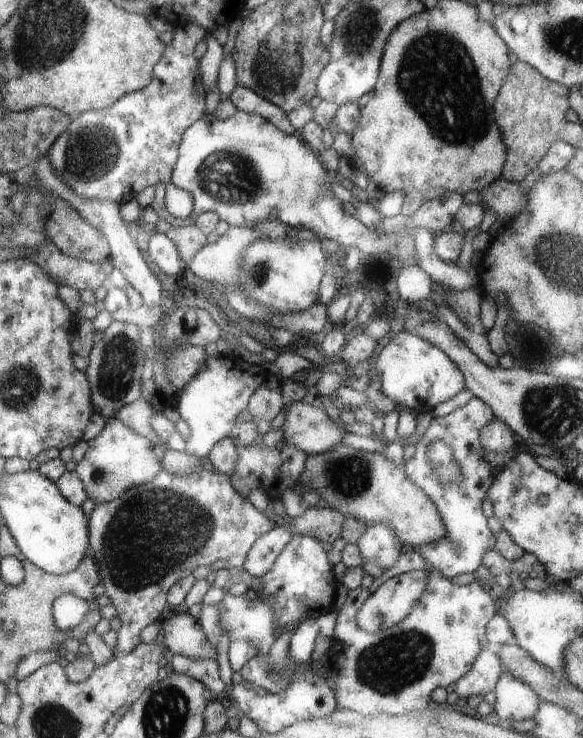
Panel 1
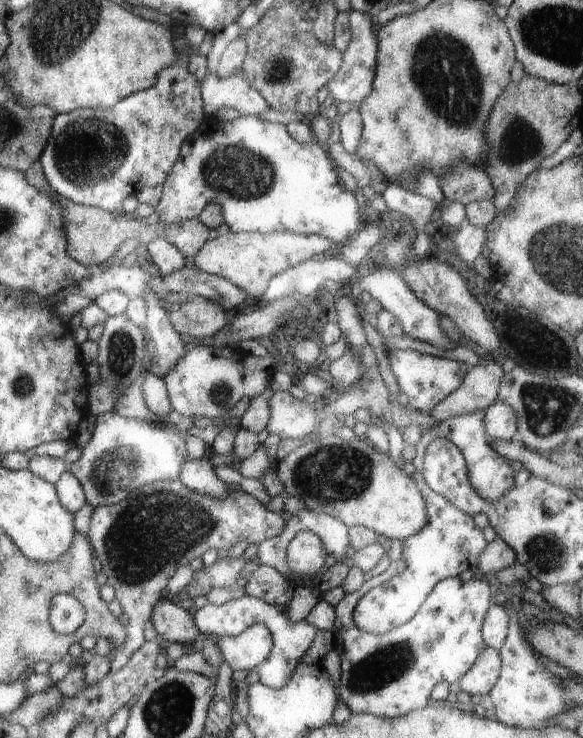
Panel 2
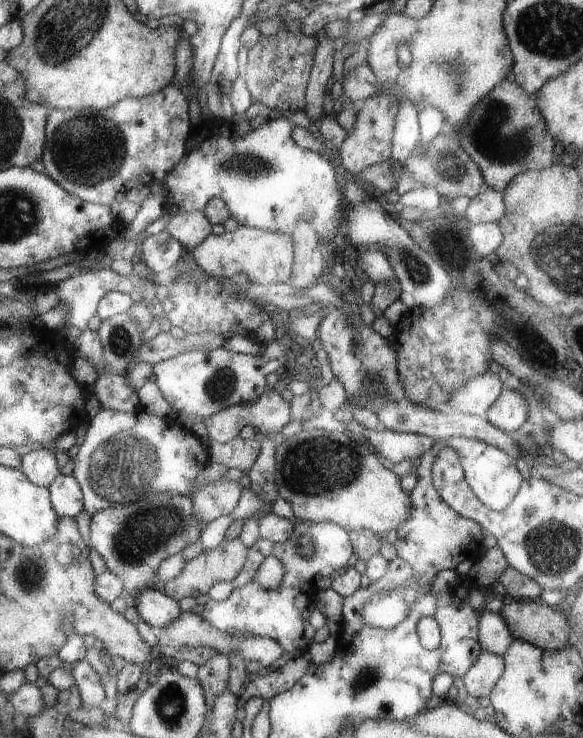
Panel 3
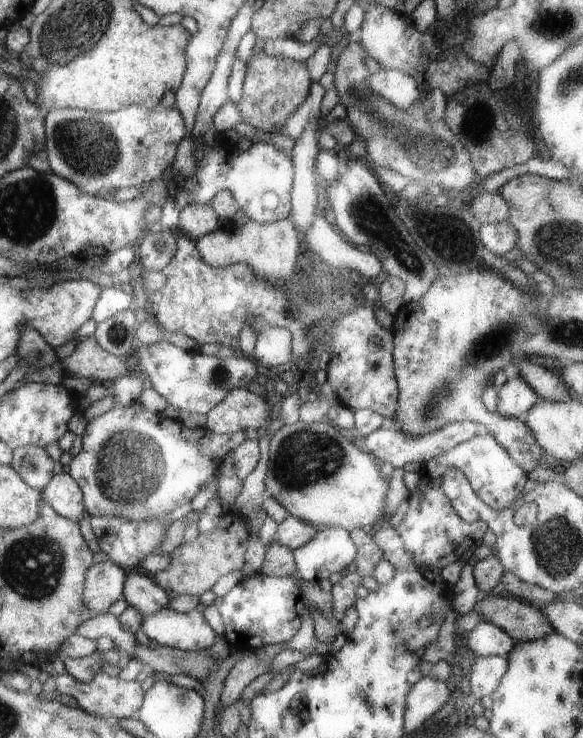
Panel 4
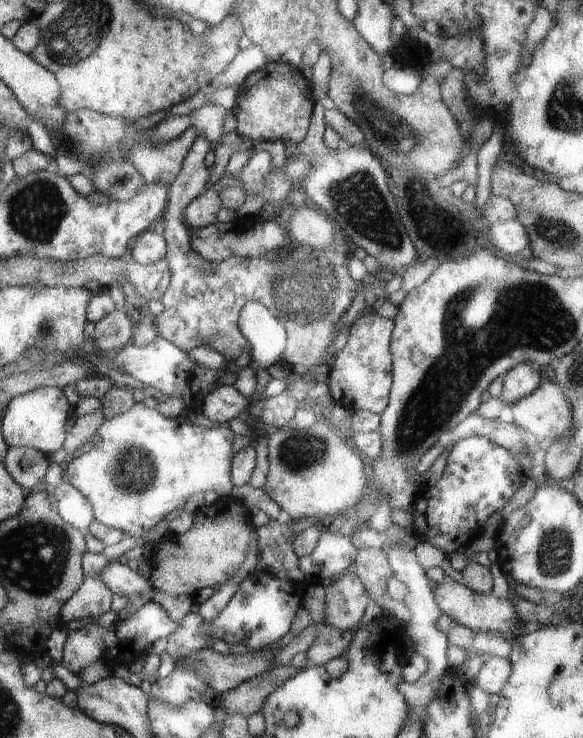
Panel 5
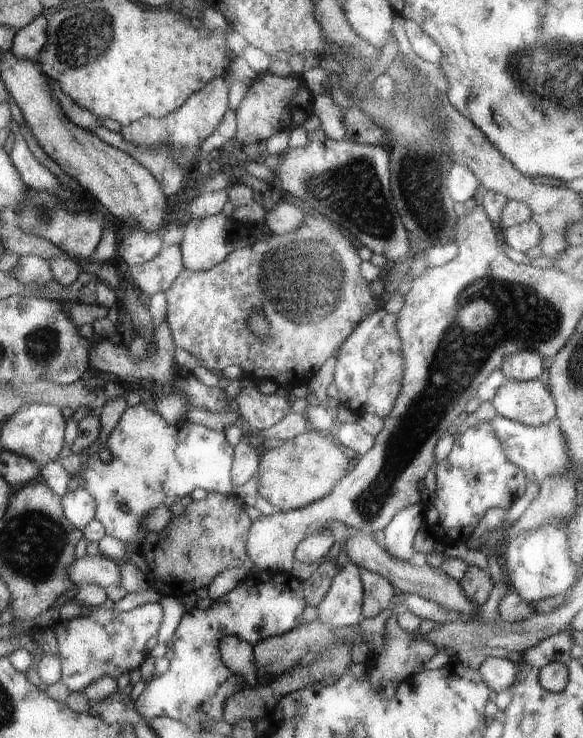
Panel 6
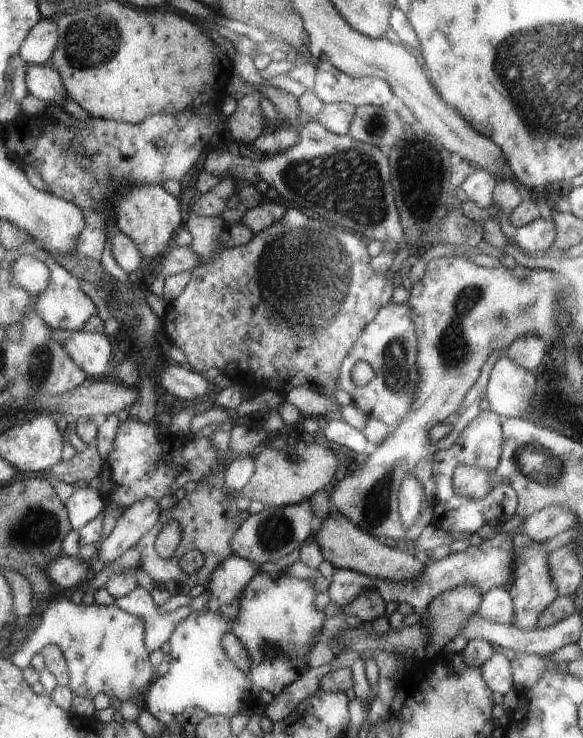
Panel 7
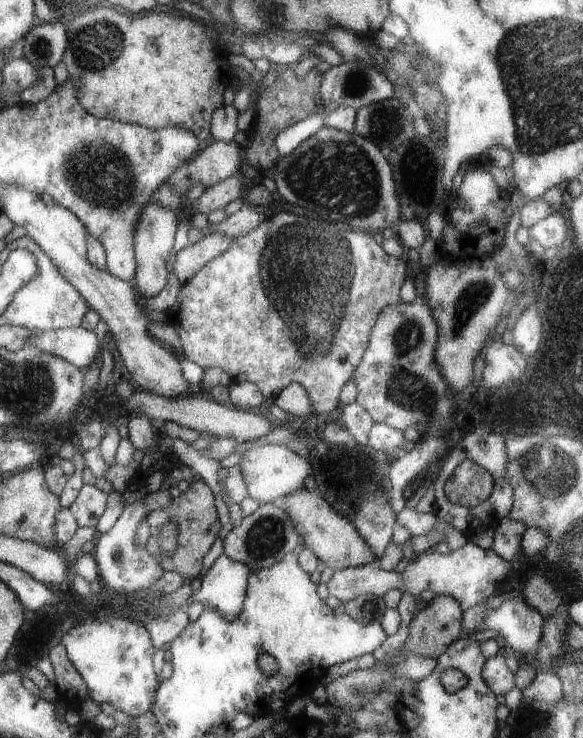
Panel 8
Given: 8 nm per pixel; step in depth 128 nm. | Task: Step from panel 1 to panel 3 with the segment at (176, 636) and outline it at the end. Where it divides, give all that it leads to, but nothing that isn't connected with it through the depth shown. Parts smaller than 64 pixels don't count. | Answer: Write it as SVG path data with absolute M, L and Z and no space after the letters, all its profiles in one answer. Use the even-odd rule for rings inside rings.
M145 587L138 592L134 600L135 610L140 620L150 625L155 631L175 620L180 612L178 602L163 594L159 587Z

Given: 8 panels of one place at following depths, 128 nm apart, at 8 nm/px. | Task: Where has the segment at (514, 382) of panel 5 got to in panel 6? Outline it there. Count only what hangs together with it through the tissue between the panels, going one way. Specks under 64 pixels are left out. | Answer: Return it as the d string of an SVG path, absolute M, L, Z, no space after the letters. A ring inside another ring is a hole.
M519 350L508 354L498 366L504 378L528 381L541 378L541 356L535 350Z

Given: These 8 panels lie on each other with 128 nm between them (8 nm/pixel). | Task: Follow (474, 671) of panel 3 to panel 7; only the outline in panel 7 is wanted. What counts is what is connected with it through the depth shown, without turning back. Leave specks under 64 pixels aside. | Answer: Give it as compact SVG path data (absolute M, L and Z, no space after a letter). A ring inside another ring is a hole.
M499 650L491 654L478 670L489 691L505 695L512 688L510 662Z

